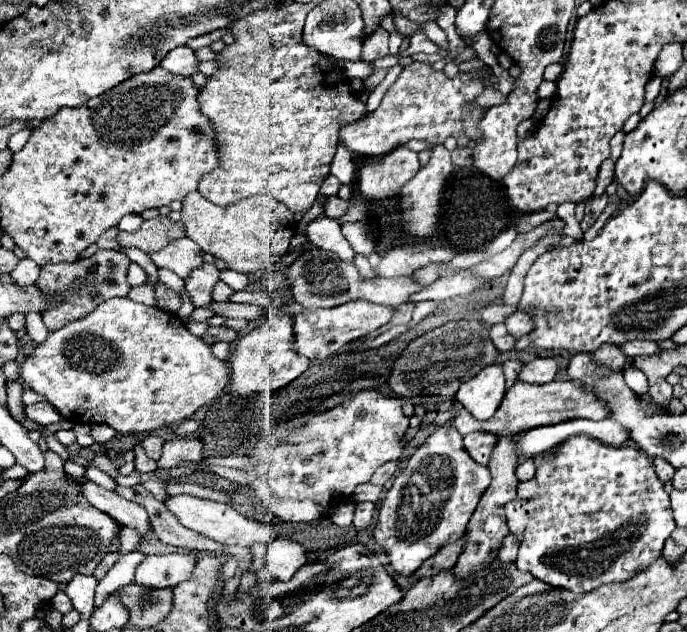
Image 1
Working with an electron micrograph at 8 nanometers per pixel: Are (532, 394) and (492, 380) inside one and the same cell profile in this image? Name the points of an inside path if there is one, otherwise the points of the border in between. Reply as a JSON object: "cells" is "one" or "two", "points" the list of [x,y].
{"cells":"two","points":[[480,420],[486,420],[494,416],[494,413],[496,413],[497,408],[500,406],[501,400],[504,398],[507,388]]}

